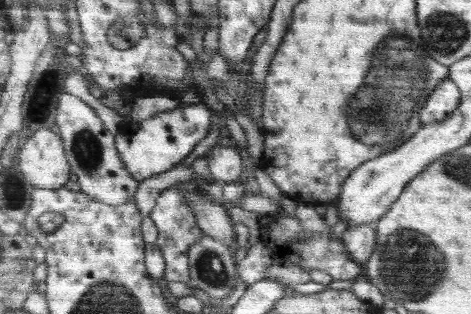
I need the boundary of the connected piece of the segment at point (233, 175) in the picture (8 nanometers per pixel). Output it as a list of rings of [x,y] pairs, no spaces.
[[[232,146],[214,147],[207,159],[213,181],[220,182],[224,186],[232,186],[232,182],[238,182],[242,174],[242,162],[240,156],[232,150]]]

